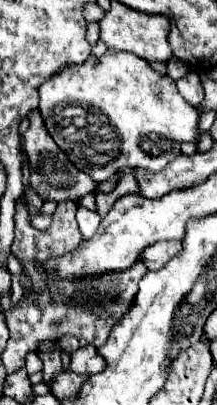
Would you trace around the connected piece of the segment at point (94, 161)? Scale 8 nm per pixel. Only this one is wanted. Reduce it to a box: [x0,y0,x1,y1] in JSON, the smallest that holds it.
[38,53,198,181]

